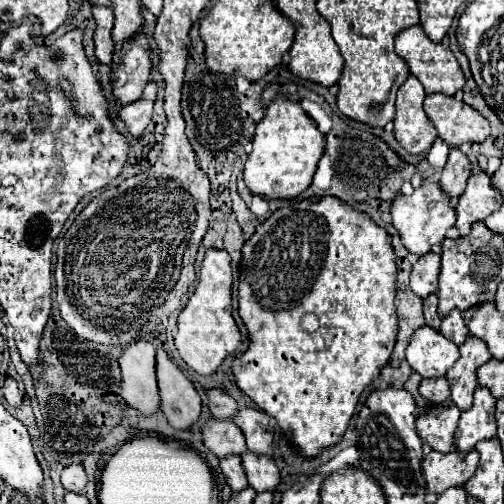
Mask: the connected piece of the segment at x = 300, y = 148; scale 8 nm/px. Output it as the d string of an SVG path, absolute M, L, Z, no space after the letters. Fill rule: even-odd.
M278 93L256 125L252 153L244 165L244 181L252 193L264 195L266 199L294 199L312 183L322 153L324 135L318 131L318 125L302 109L300 101L292 101L288 95Z

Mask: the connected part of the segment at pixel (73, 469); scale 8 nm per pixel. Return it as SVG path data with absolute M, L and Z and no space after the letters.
M72 463L62 471L62 485L66 491L82 493L86 483L88 483L88 475L82 463Z

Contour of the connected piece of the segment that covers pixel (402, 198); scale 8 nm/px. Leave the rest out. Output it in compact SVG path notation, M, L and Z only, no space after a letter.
M422 181L418 187L414 187L412 195L396 193L390 205L392 213L392 225L398 229L404 247L408 247L410 253L424 255L434 245L440 245L444 241L446 231L456 223L456 211L452 205L452 199L444 193L438 181Z

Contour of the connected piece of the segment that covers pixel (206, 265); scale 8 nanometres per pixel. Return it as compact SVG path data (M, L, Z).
M208 249L202 261L198 285L178 317L178 331L174 335L174 343L184 363L202 377L214 375L224 359L240 349L242 335L232 317L232 269L230 255L226 251Z

